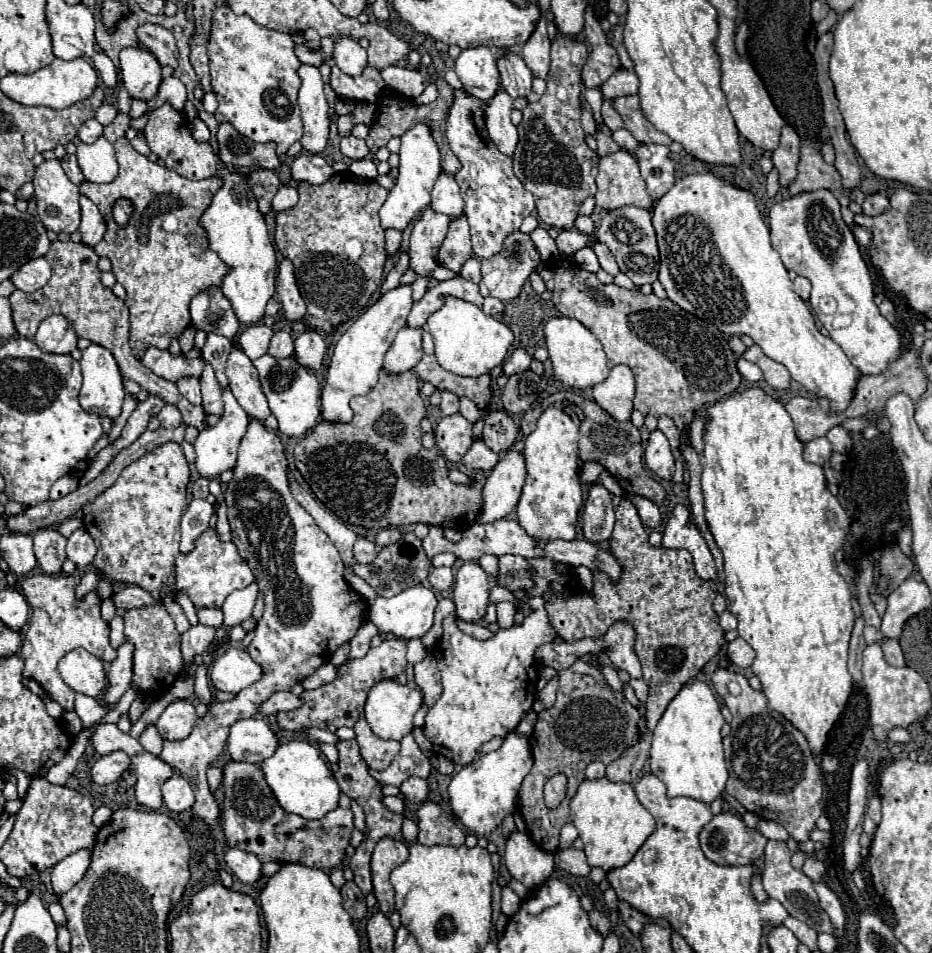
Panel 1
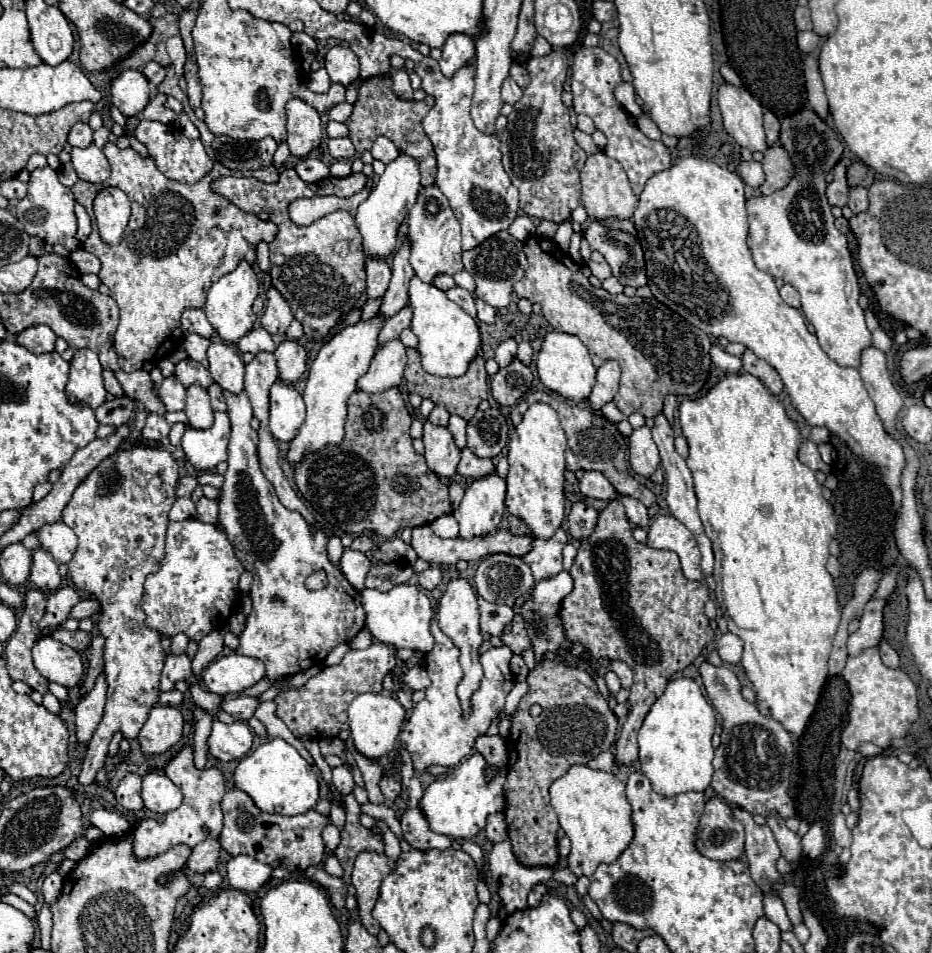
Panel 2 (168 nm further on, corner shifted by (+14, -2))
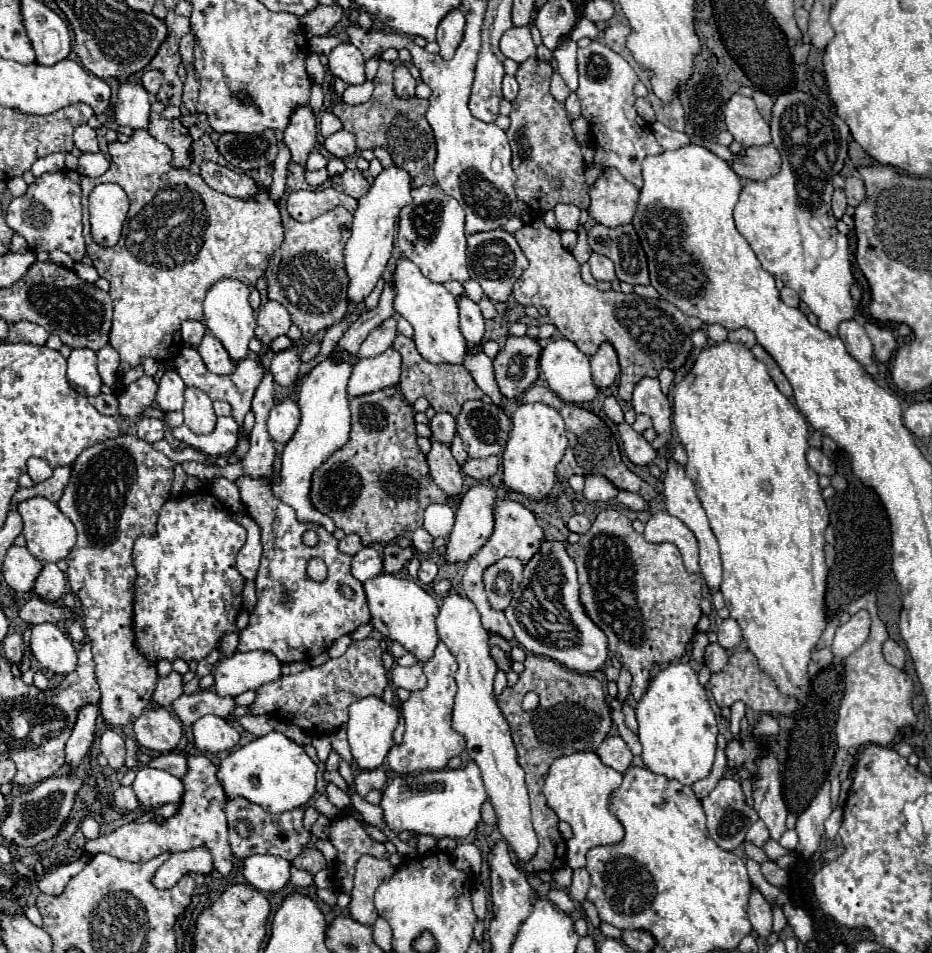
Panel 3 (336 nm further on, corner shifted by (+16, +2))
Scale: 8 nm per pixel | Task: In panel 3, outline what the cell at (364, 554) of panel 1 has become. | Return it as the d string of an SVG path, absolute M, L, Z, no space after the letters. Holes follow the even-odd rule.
M364 546L358 554L352 556L352 568L350 568L350 574L360 580L360 582L366 582L374 576L378 576L382 572L382 560L380 560L380 554L370 548L370 546Z

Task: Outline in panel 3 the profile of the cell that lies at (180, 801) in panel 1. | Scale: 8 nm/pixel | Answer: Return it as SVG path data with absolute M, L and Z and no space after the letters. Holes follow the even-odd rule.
M138 768L136 780L132 784L138 800L146 808L158 808L164 804L178 804L182 796L182 782L166 770Z

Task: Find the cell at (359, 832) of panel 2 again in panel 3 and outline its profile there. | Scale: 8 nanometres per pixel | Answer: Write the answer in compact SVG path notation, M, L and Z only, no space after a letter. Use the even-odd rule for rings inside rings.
M340 816L332 822L330 842L338 850L338 872L334 876L334 884L338 892L350 894L354 880L354 866L360 856L370 854L376 858L388 858L384 844L372 840L360 822L352 816Z

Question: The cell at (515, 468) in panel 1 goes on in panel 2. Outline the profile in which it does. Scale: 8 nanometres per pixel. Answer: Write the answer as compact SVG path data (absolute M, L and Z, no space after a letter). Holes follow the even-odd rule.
M494 472L490 476L474 480L468 488L466 494L460 502L460 508L454 512L454 518L460 524L460 538L476 538L476 536L486 536L496 532L502 514L504 514L504 496L506 496L506 482Z

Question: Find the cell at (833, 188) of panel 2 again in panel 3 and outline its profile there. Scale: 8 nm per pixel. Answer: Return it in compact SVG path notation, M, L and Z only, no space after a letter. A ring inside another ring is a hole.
M836 188L832 194L832 210L834 210L836 218L842 218L844 210L846 210L846 194L842 188Z

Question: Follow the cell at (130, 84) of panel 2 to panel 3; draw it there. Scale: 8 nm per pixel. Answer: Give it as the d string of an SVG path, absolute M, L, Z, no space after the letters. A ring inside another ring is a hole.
M122 82L114 114L120 126L130 126L132 130L146 130L150 120L150 100L146 88L140 82Z

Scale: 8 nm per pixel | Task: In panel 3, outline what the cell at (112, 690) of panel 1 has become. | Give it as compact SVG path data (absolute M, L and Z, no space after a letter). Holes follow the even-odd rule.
M86 704L78 710L78 720L66 742L66 762L76 768L92 746L98 720L98 704Z

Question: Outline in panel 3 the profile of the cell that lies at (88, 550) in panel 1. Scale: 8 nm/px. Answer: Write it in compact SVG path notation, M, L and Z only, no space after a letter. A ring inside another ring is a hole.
M30 498L18 506L22 520L24 520L24 538L26 538L26 548L32 552L42 562L58 562L64 560L70 550L76 544L76 528L74 524L58 510L58 506L46 498Z

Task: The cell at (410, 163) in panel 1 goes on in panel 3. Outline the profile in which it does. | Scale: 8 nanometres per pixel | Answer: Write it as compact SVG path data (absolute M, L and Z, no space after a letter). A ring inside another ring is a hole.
M390 166L390 168L384 168L376 176L368 194L364 194L358 200L358 208L354 212L354 222L352 222L352 236L346 242L346 250L344 250L346 272L350 278L348 298L352 302L362 302L364 296L368 296L368 292L372 292L378 278L382 276L382 272L390 260L390 254L392 254L396 218L398 218L400 210L412 202L410 190L412 190L410 174L400 166Z

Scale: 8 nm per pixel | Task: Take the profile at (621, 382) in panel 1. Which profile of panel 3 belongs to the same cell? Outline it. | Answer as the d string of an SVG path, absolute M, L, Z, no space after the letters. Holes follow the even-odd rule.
M602 344L600 350L590 358L592 362L592 378L594 378L594 384L598 388L608 388L614 384L618 372L620 372L620 366L618 366L618 358L616 358L616 352L610 344Z

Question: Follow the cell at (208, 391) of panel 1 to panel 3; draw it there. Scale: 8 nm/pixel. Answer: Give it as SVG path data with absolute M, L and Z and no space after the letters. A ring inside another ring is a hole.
M194 386L186 388L184 424L196 434L208 434L216 426L216 414L212 410L212 400Z

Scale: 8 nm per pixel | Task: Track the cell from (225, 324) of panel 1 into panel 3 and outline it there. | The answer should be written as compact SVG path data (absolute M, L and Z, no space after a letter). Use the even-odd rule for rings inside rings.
M184 320L182 322L182 340L194 344L194 348L200 346L202 338L206 334L206 326L198 320Z

